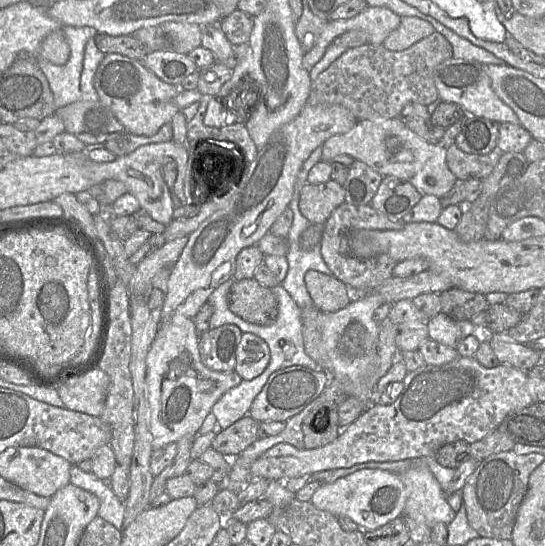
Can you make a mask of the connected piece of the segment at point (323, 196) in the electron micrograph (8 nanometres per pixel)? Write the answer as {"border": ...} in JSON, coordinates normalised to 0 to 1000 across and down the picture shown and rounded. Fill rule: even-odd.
{"border":[[[607,328],[589,337],[561,335],[550,348],[550,388],[571,410],[583,414],[593,414],[607,390],[631,370],[629,341]]]}

